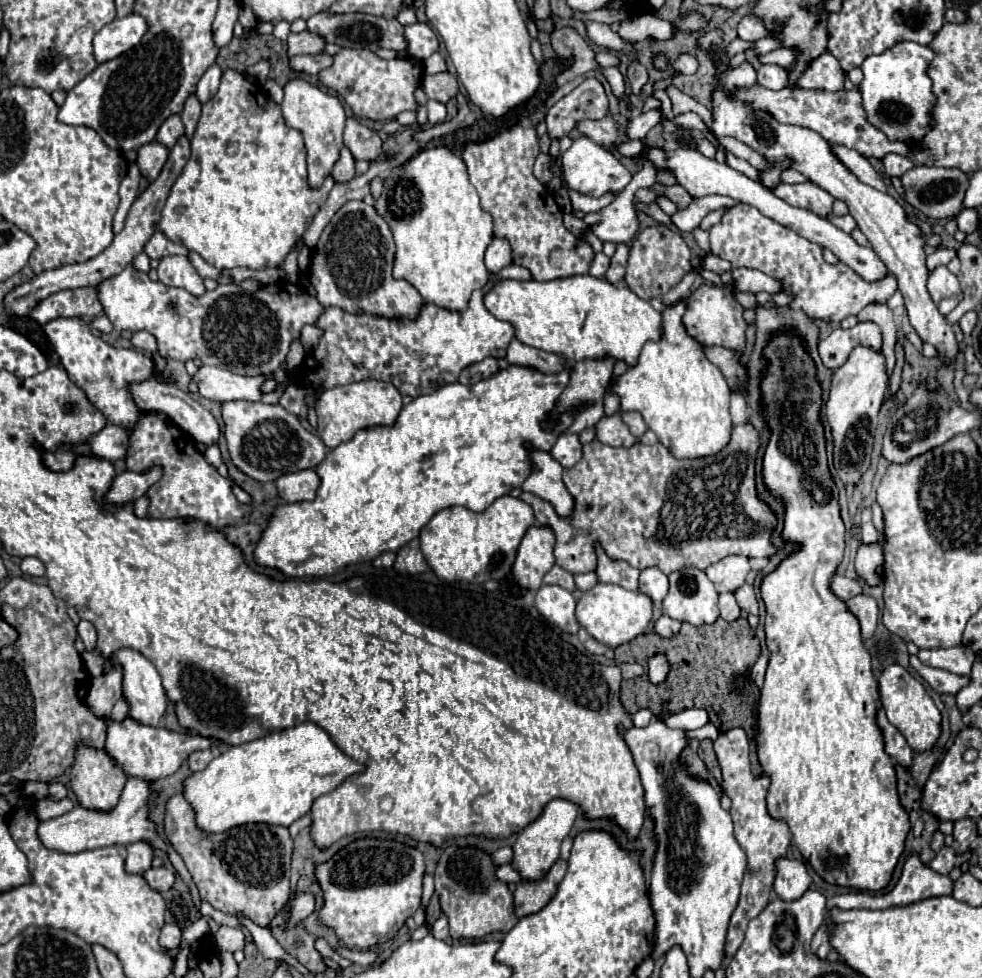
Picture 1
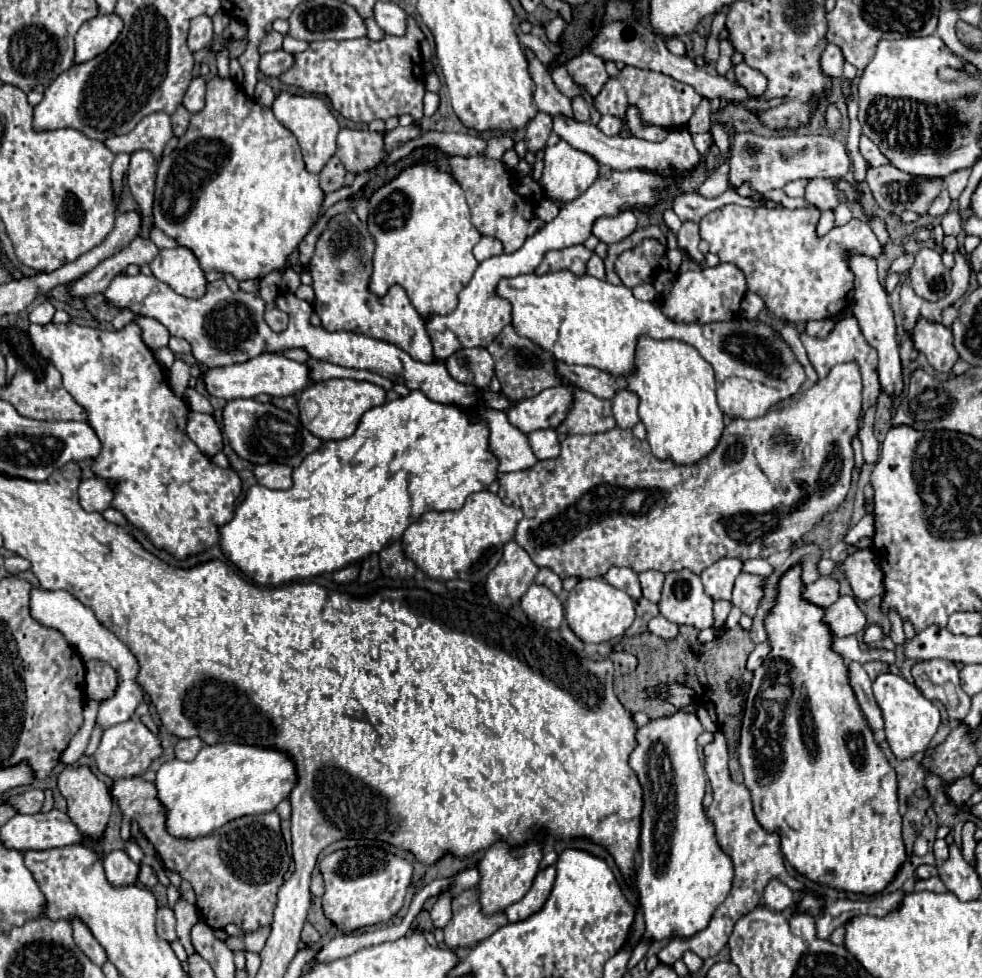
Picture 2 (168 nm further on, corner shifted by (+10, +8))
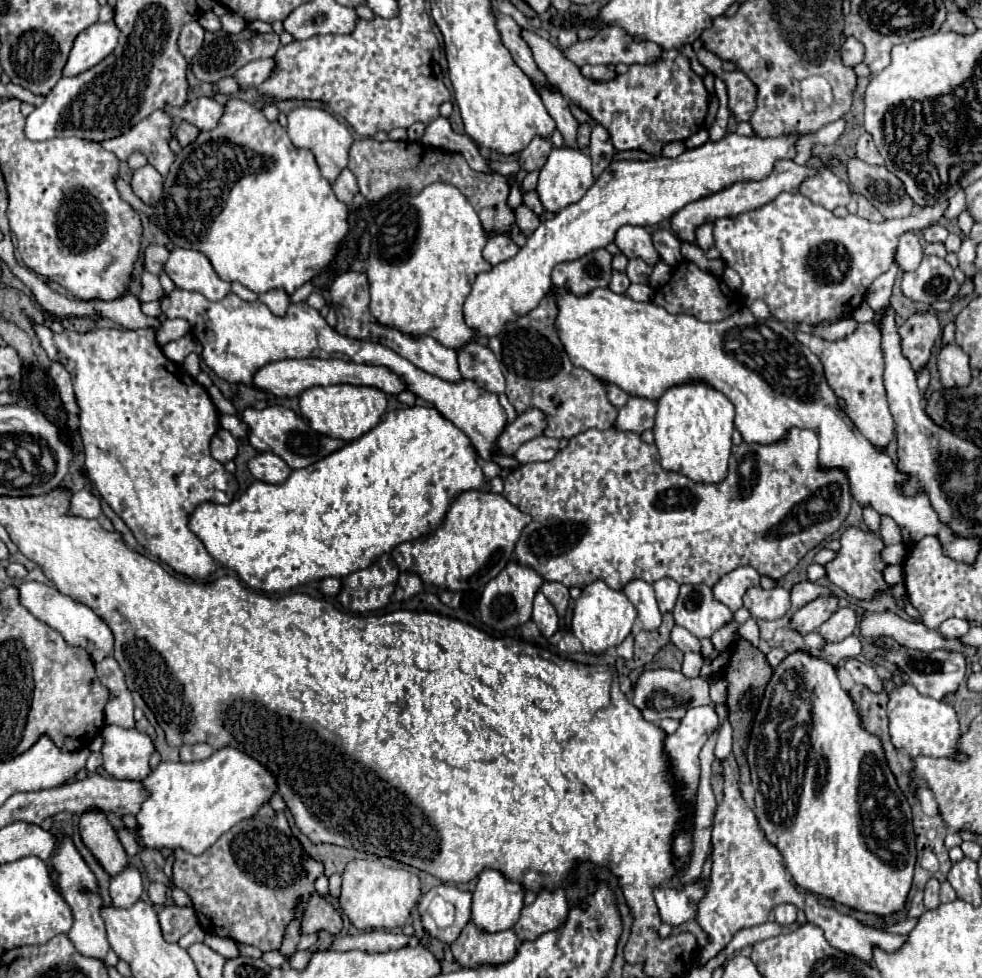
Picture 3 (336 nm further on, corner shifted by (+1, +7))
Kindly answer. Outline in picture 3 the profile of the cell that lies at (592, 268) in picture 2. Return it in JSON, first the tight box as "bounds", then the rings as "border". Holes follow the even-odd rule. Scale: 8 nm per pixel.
{"bounds":[609,271,629,293],"border":[[[611,271],[611,283],[609,283],[609,289],[611,291],[617,291],[617,293],[625,293],[629,287],[629,279],[625,273],[619,273],[619,271]]]}

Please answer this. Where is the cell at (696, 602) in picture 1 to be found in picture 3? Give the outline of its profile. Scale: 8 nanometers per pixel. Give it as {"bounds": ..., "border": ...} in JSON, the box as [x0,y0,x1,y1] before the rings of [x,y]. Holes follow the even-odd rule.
{"bounds":[673,585,733,637],"border":[[[681,585],[673,617],[677,625],[691,631],[695,637],[711,637],[733,617],[733,613],[713,599],[707,585]]]}

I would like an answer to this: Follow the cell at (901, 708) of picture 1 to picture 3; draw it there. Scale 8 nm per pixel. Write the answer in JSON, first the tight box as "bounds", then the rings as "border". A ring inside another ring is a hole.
{"bounds":[887,683,959,759],"border":[[[903,683],[889,693],[887,703],[889,713],[889,733],[895,749],[911,759],[919,755],[929,757],[951,757],[955,755],[955,745],[959,739],[959,721],[951,705],[935,701],[933,697],[921,695],[911,683]]]}

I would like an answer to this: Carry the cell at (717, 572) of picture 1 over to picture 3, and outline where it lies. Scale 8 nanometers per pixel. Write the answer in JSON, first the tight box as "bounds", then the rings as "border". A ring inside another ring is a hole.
{"bounds":[713,565,759,611],"border":[[[745,565],[723,575],[715,583],[713,595],[717,601],[725,603],[731,611],[737,611],[743,607],[743,593],[753,585],[759,585],[759,573],[753,567]]]}

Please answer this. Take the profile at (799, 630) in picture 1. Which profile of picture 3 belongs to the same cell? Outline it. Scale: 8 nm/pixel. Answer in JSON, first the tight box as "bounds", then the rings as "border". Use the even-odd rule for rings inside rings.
{"bounds":[747,651,915,915],"border":[[[793,651],[773,669],[771,681],[765,689],[765,695],[759,703],[759,711],[753,721],[751,739],[747,747],[747,761],[751,767],[751,783],[755,789],[755,813],[757,813],[759,825],[765,837],[781,851],[785,865],[791,871],[793,881],[799,887],[803,887],[805,891],[817,893],[817,895],[825,895],[837,903],[843,903],[843,905],[849,905],[861,911],[871,911],[877,915],[889,915],[889,913],[903,909],[907,893],[911,889],[913,867],[915,867],[915,835],[913,835],[913,825],[911,825],[911,807],[907,803],[907,797],[899,789],[895,775],[891,773],[887,765],[887,757],[885,757],[881,739],[871,735],[861,725],[861,717],[853,705],[853,699],[841,687],[839,677],[837,677],[837,667],[833,663],[829,663],[825,657],[815,657],[805,651]]]}

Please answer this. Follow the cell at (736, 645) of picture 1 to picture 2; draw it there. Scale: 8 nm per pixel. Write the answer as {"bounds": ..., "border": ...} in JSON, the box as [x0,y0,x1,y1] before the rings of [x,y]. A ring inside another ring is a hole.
{"bounds":[614,626,754,782],"border":[[[680,626],[680,636],[672,642],[666,642],[650,632],[644,632],[636,638],[620,638],[616,650],[626,650],[638,658],[638,668],[624,678],[614,680],[614,692],[622,706],[630,712],[646,712],[652,720],[662,716],[672,716],[676,710],[674,706],[666,704],[664,700],[648,700],[646,690],[654,688],[656,684],[664,682],[680,682],[696,690],[696,702],[706,704],[714,702],[718,712],[718,726],[728,740],[728,752],[730,752],[730,772],[732,778],[738,778],[742,782],[742,770],[738,764],[738,740],[740,740],[740,726],[742,726],[742,714],[744,714],[744,698],[750,690],[752,672],[746,670],[748,654],[754,650],[754,642],[750,640],[748,632],[740,626],[730,628],[724,636],[714,638],[708,644],[700,644],[696,640],[698,630],[692,626]]]}

